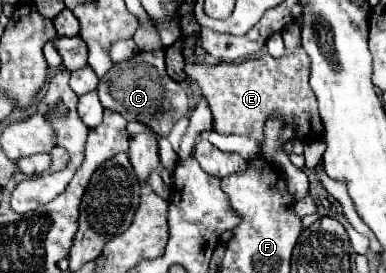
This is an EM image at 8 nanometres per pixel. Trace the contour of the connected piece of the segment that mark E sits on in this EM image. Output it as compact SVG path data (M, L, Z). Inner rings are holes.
M304 49L286 53L280 59L268 53L258 59L240 63L186 63L186 73L198 81L214 117L214 129L226 135L250 135L256 141L262 139L264 121L270 113L280 113L286 123L296 123L296 135L302 143L322 137L322 121L318 117L318 105L314 91L310 89L310 59Z

